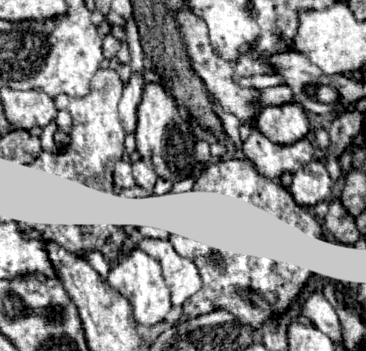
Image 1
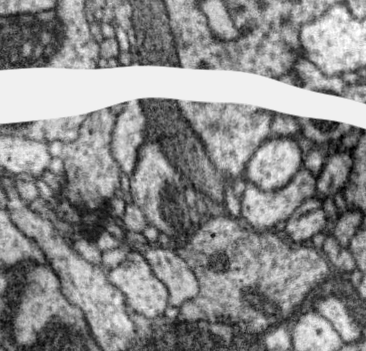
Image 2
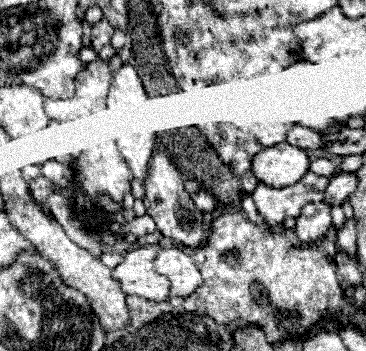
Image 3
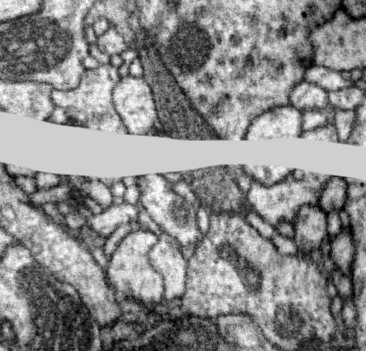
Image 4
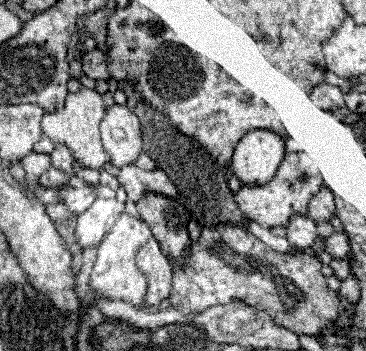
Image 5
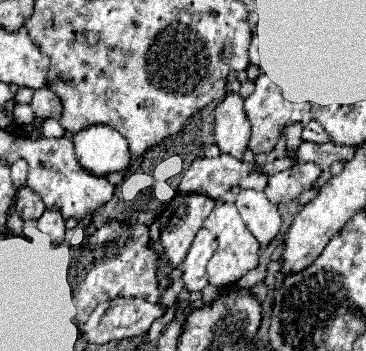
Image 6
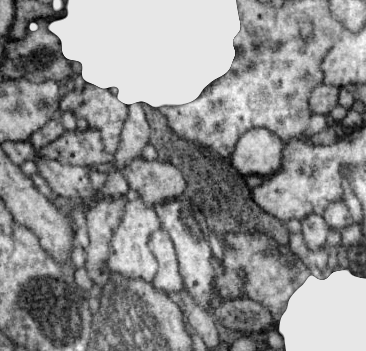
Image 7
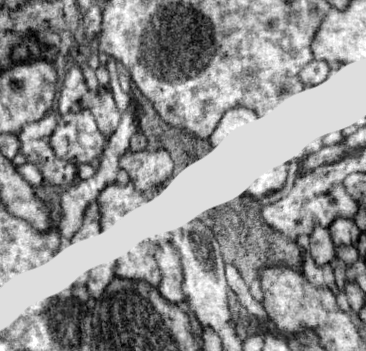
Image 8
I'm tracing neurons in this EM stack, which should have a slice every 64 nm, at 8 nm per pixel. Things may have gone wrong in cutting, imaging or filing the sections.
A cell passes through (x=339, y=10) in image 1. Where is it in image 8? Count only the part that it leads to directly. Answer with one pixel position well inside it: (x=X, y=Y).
(x=362, y=32)

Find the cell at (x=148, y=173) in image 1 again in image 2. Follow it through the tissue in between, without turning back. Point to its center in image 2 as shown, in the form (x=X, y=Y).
(x=134, y=221)

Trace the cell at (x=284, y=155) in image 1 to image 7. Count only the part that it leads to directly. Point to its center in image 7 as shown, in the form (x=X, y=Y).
(x=311, y=178)

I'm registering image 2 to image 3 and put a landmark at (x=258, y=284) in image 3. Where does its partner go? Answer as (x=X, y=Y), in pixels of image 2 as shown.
(x=250, y=283)

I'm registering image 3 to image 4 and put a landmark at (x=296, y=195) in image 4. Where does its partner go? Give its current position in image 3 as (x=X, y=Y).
(x=302, y=199)

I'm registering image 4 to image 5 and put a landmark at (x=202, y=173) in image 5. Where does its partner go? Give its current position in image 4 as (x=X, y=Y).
(x=211, y=177)

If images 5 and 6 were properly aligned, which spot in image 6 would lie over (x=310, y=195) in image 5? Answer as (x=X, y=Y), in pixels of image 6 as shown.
(x=40, y=182)

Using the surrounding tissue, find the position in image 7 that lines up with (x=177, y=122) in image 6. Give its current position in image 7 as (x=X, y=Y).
(x=188, y=122)

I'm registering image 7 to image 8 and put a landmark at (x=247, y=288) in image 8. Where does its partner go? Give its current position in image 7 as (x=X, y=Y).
(x=239, y=275)

